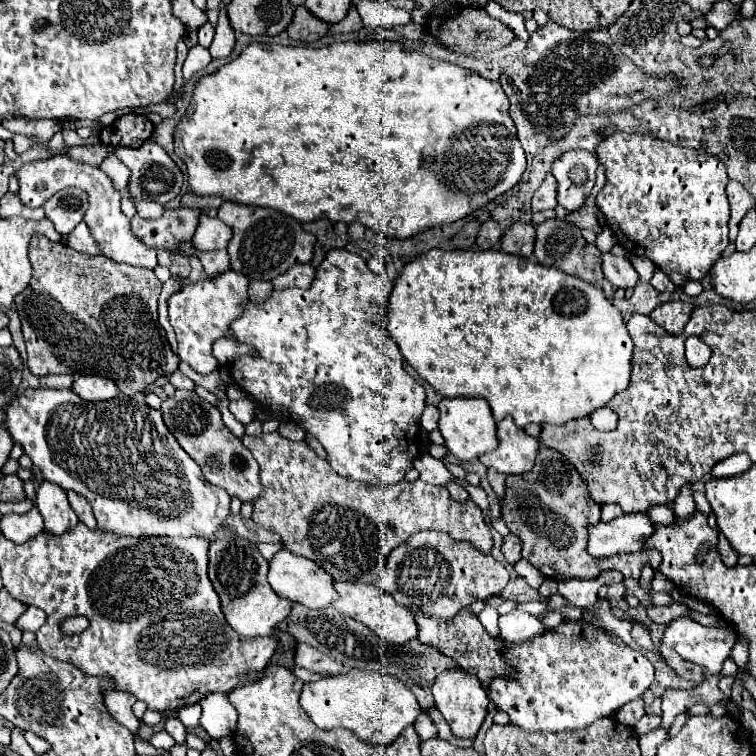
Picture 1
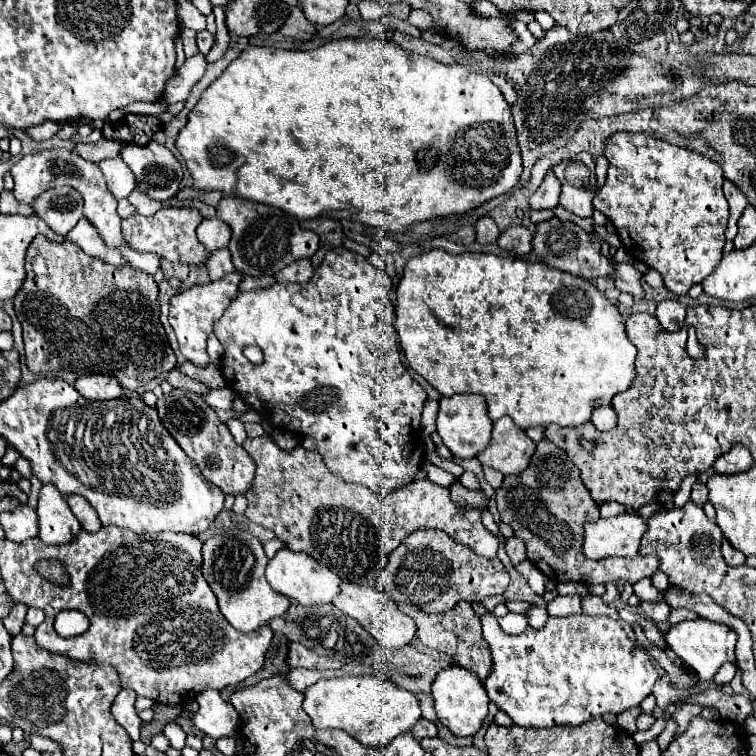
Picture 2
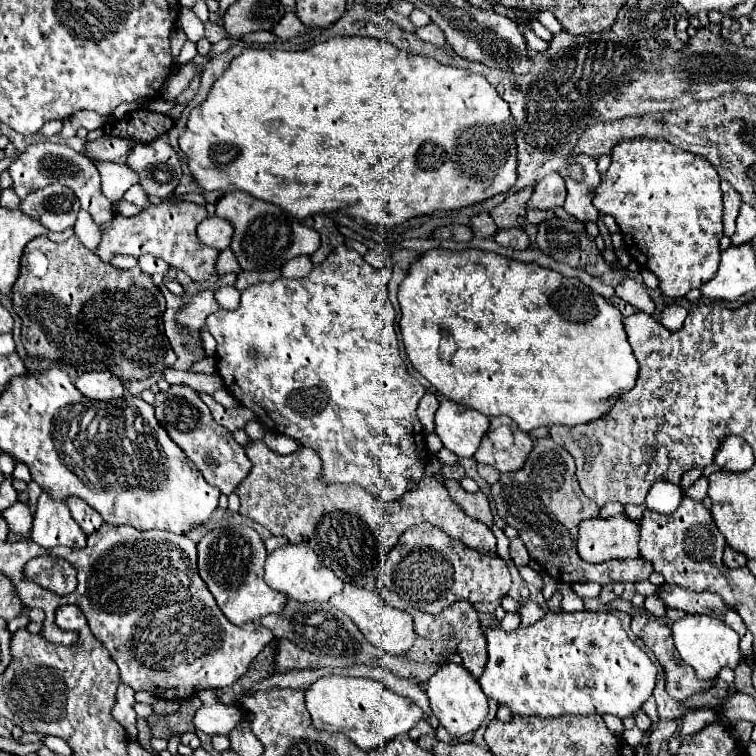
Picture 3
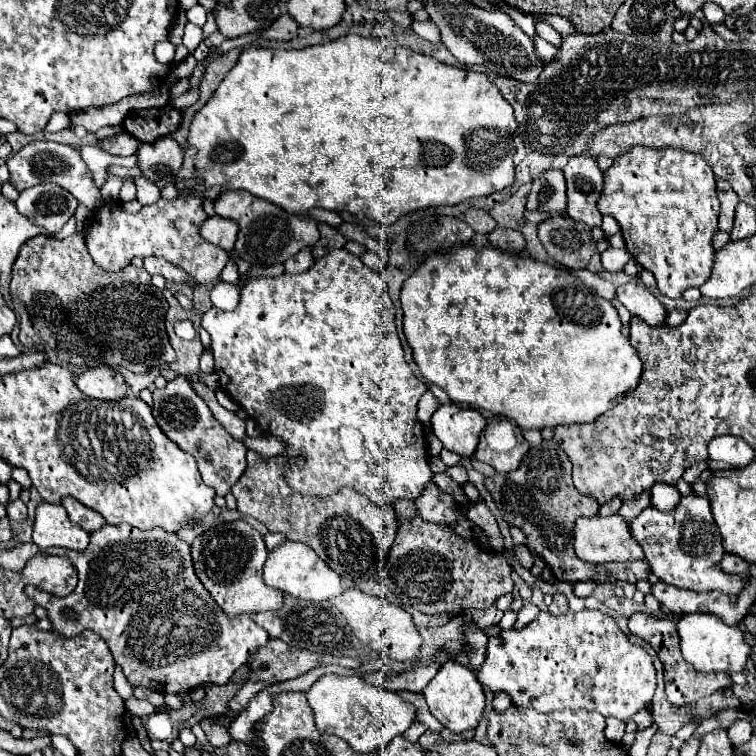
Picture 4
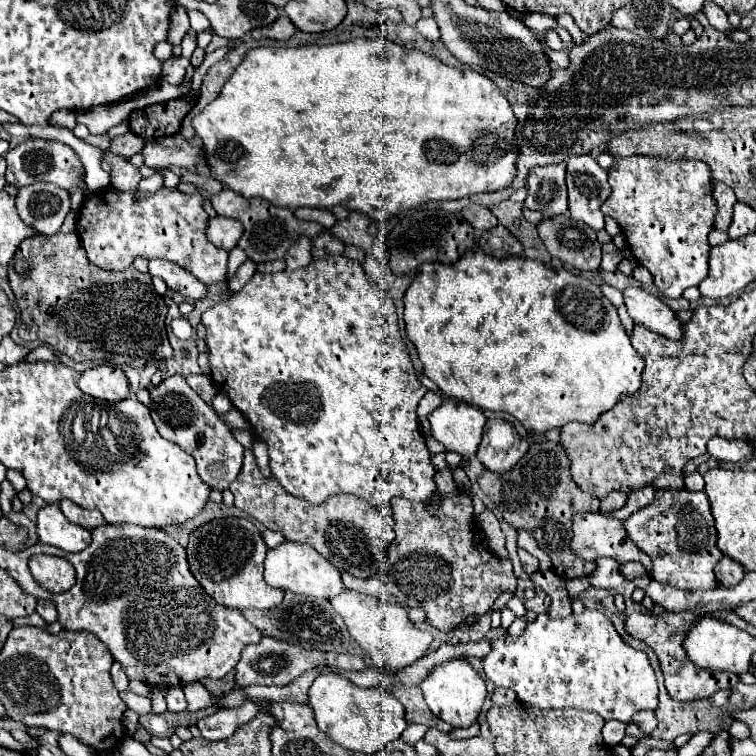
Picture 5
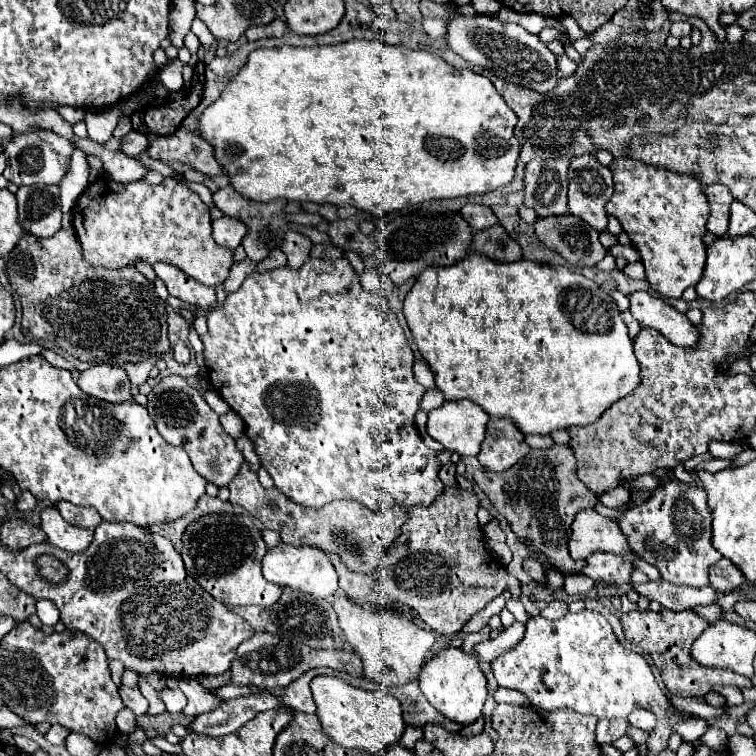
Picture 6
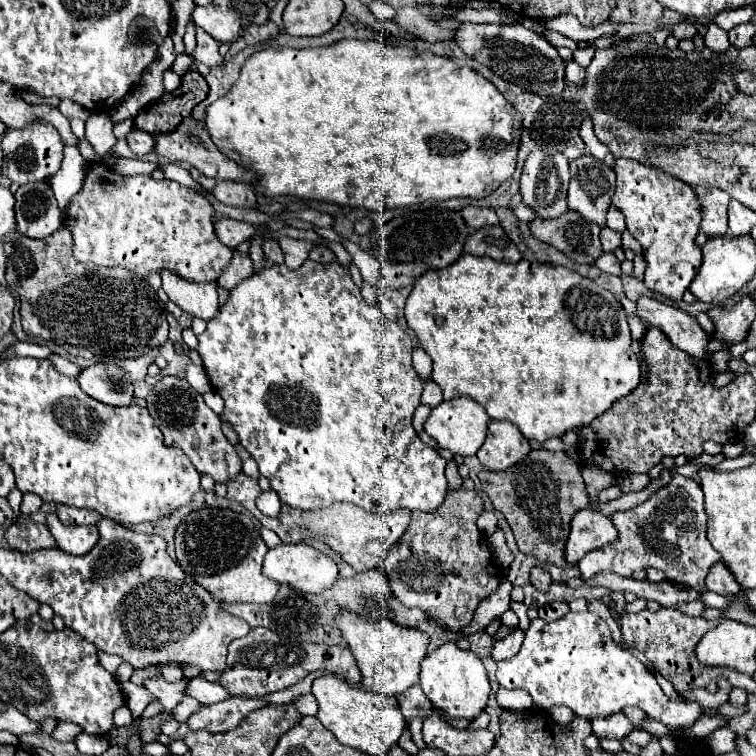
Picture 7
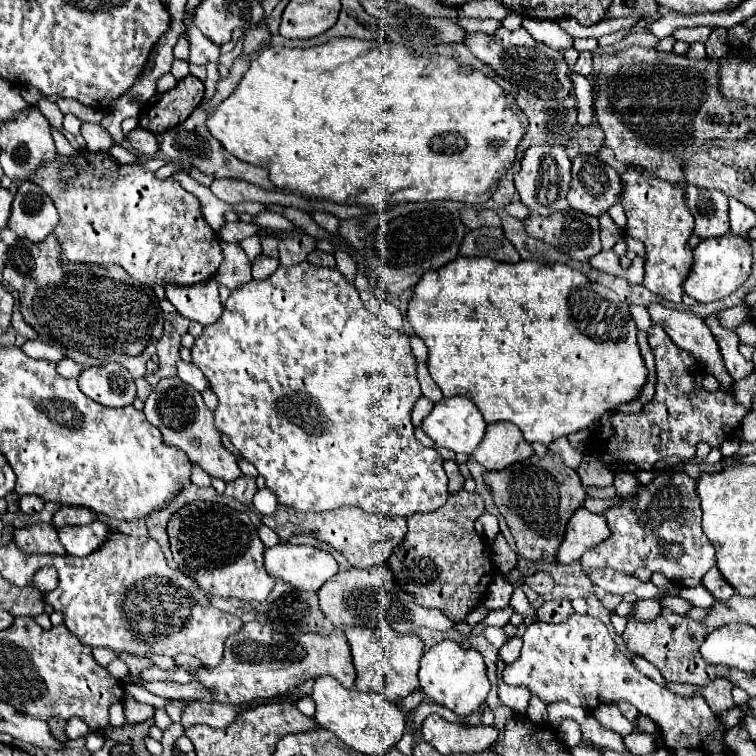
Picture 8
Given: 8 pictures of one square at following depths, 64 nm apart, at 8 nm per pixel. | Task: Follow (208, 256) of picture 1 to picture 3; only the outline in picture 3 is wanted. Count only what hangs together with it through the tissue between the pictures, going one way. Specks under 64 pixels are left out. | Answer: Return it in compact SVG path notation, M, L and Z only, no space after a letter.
M230 248L222 250L220 258L216 260L216 276L222 276L226 272L234 272L234 274L240 272L240 266L238 266L238 262L236 262L236 258L234 258Z

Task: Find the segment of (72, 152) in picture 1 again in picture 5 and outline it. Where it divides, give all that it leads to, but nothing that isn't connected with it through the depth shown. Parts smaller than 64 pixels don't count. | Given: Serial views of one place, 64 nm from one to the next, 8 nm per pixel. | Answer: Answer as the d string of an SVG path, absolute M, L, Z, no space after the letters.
M128 132L128 134L122 134L122 136L112 138L108 150L110 150L112 154L118 154L118 156L124 156L124 158L130 158L130 156L138 154L138 152L142 150L142 146L144 146L144 140L142 140L140 136L136 136L136 134Z

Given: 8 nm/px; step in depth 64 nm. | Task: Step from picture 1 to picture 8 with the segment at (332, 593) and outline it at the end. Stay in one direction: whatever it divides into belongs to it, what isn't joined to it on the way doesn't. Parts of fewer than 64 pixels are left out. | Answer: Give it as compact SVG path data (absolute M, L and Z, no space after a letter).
M286 542L274 548L268 548L264 552L264 568L272 578L284 580L292 584L294 588L304 588L306 592L318 592L338 572L338 564L328 552L312 548L312 546L296 546Z

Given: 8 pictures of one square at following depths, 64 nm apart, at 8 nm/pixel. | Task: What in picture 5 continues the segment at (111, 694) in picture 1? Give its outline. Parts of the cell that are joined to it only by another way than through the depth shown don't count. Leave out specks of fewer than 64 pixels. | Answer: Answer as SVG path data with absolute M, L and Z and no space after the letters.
M114 662L114 666L112 666L112 682L120 692L128 690L128 678L126 678L126 674L118 662Z

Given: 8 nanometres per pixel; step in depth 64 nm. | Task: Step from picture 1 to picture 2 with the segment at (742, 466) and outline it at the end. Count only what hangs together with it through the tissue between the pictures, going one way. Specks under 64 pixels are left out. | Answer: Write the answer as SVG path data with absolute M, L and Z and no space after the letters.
M736 444L730 452L722 454L716 462L714 462L714 472L718 474L736 474L736 472L744 472L754 464L750 452L746 446Z

